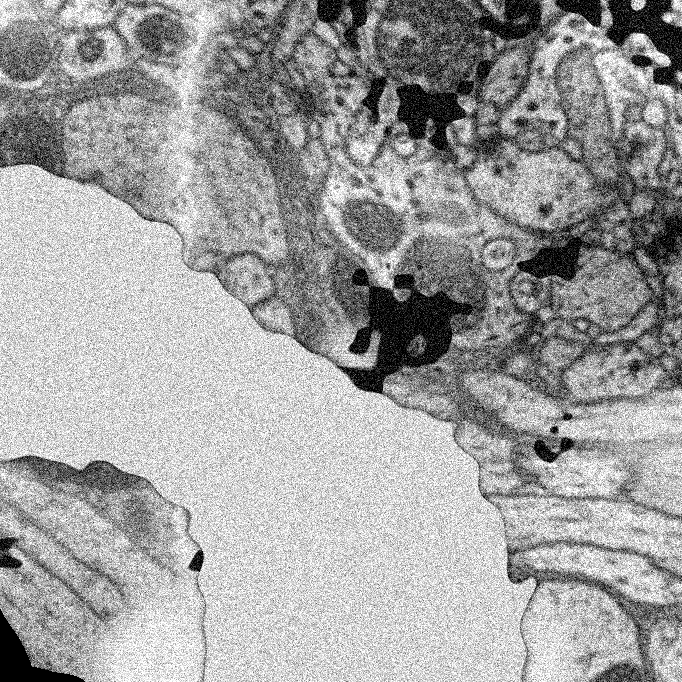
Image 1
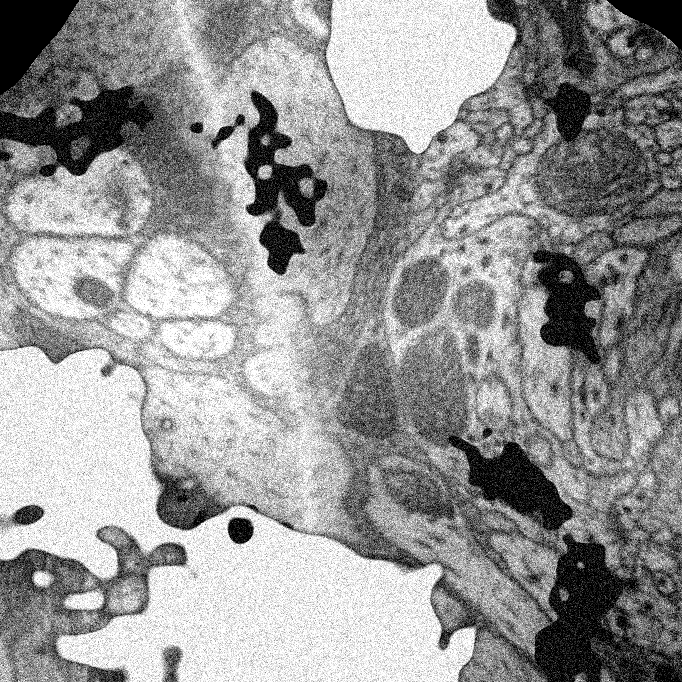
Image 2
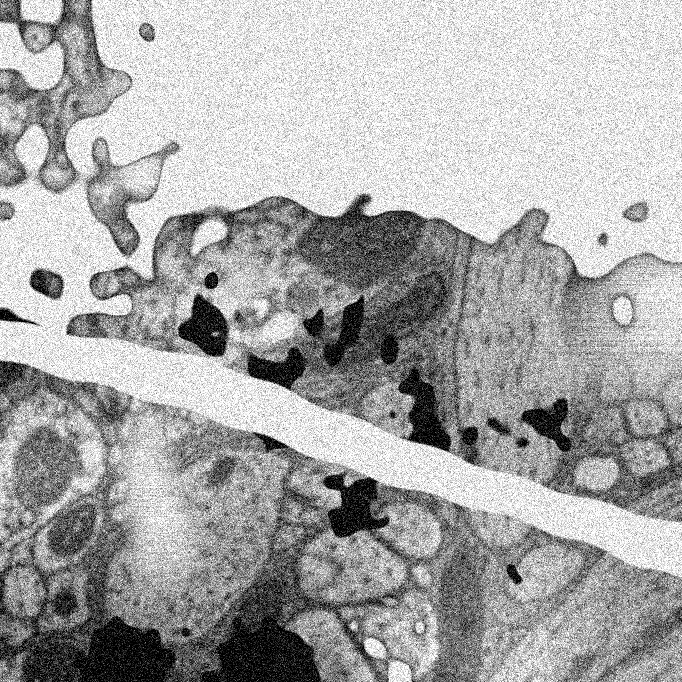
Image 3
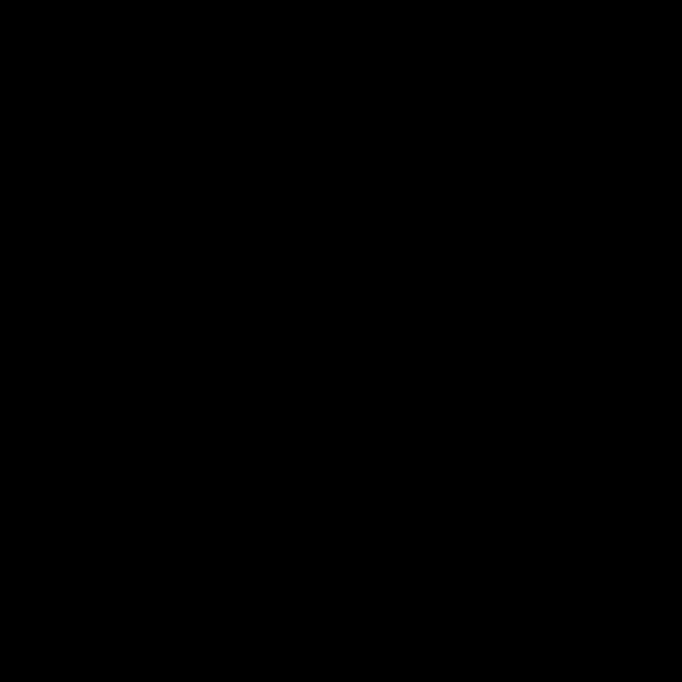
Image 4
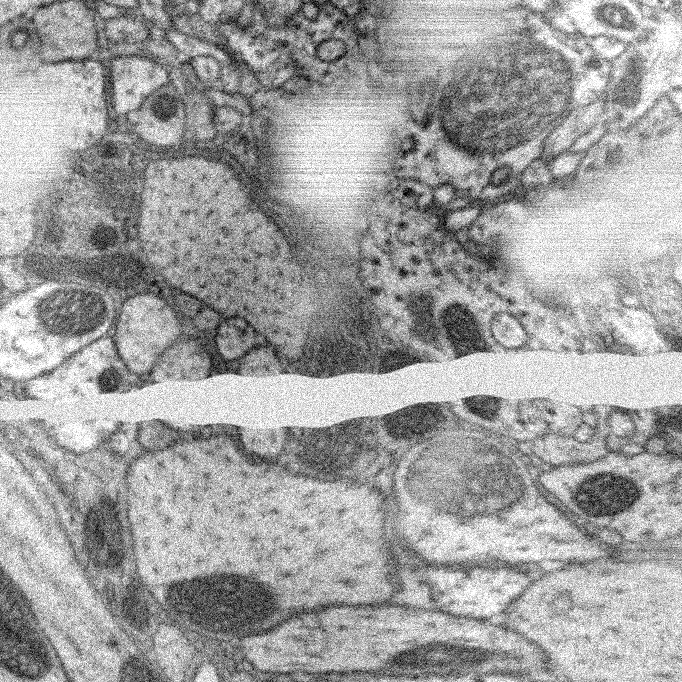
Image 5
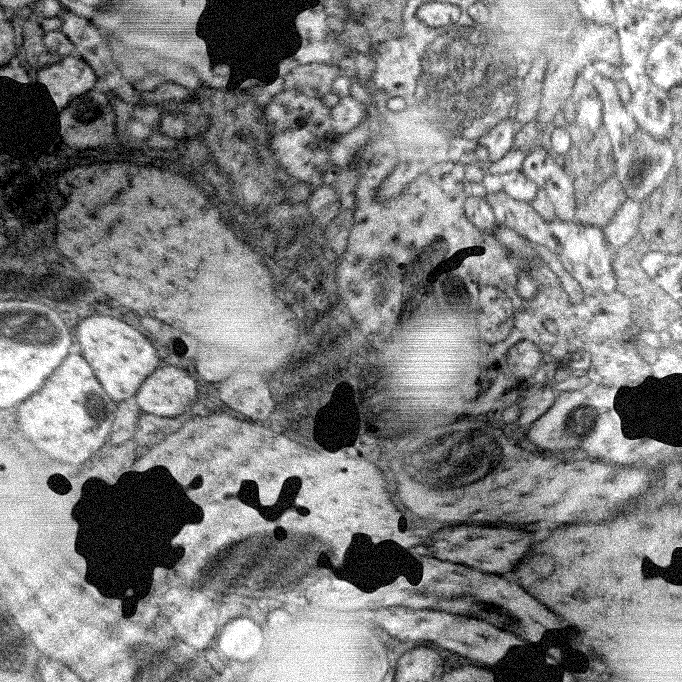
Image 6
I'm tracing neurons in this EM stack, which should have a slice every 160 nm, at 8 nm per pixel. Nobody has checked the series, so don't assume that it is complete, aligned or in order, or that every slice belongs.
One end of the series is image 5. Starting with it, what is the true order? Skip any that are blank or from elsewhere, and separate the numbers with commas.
5, 6, 2, 1, 3

